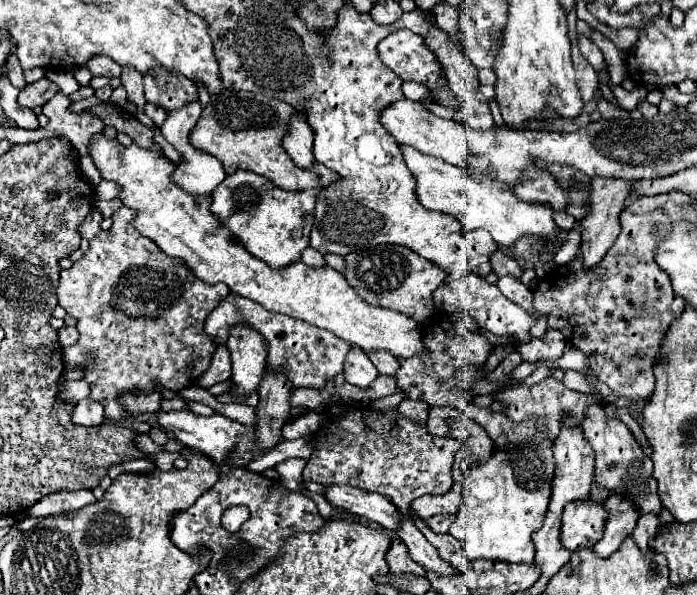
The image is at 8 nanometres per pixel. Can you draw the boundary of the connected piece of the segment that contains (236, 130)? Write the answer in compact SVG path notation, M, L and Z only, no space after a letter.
M224 91L224 93L216 93L210 97L208 105L204 105L202 109L202 115L196 123L196 127L190 131L190 145L198 151L204 151L208 155L214 155L224 171L230 175L238 169L248 169L248 171L254 171L258 175L264 175L268 179L272 179L278 187L282 189L312 189L312 187L328 187L328 183L332 183L332 179L336 179L336 173L334 171L328 171L326 167L320 167L318 163L314 163L312 169L304 171L300 167L296 167L290 159L288 159L288 153L282 149L282 137L286 133L286 127L288 127L288 119L292 115L294 107L280 101L280 99L270 99L270 97L264 97L260 93L246 93L246 91Z

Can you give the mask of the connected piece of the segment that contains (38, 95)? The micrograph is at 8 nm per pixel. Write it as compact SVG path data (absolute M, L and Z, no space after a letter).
M42 77L42 79L38 79L36 83L30 83L30 85L26 85L22 91L20 91L20 95L18 95L18 103L22 105L22 107L28 107L28 109L34 109L34 107L42 107L52 95L56 95L58 93L58 87L52 83L52 81L48 81L46 77Z

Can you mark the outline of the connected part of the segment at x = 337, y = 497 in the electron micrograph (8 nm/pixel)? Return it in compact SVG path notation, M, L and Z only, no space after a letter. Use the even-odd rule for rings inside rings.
M334 483L324 489L324 497L334 509L346 509L368 521L376 521L386 529L396 529L396 523L400 523L400 513L388 503L388 499L384 499L384 495Z

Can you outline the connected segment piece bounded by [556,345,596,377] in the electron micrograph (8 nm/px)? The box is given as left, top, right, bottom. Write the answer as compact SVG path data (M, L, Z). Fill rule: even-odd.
M566 345L562 357L556 361L556 365L562 367L562 369L574 369L574 371L580 371L580 373L584 373L584 375L596 377L596 375L592 373L592 369L590 369L588 357L582 355L582 351L576 349L576 347L572 347L572 345Z

